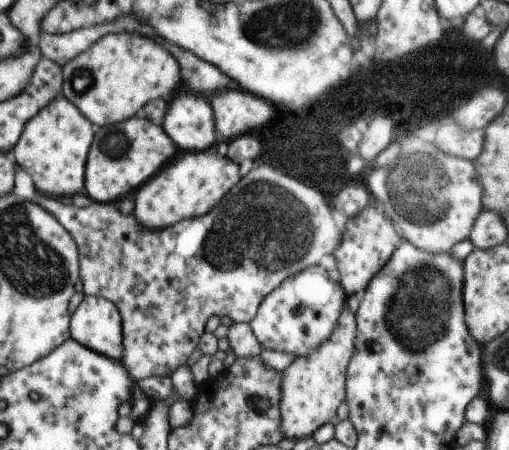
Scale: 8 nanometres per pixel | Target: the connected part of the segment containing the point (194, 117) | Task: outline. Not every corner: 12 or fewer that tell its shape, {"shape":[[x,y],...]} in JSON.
{"shape":[[205,95],[176,98],[161,126],[178,149],[216,141]]}

